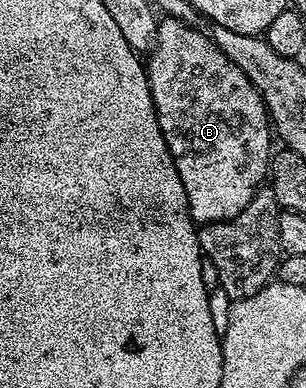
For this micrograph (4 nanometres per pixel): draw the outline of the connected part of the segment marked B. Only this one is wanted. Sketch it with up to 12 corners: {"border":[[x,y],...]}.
{"border":[[197,26],[147,54],[194,223],[231,220],[269,173],[269,109]]}

